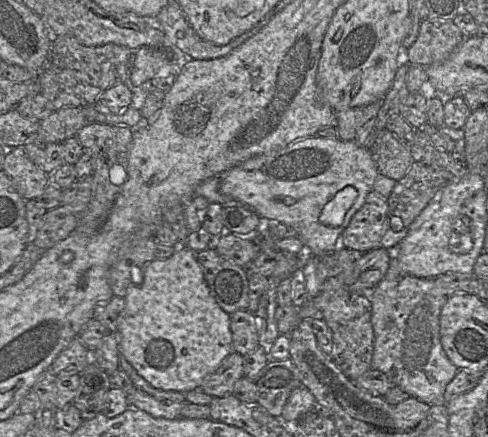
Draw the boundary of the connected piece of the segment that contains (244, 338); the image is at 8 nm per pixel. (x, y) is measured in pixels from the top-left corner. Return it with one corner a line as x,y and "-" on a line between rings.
237,310
230,314
233,351
241,355
258,347
258,321
248,310

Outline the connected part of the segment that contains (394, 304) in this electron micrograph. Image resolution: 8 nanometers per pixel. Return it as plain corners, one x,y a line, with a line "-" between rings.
403,276
395,281
383,278
368,295
374,334
371,368
386,374
395,386
399,386
410,397
428,405
444,403
445,388
459,370
447,357
440,340
439,317
447,296
436,286
433,278
414,276

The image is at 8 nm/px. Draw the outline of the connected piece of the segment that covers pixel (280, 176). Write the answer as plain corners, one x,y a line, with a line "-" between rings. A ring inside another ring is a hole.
317,135
298,140
278,151
252,157
240,163
220,177
220,191
223,195
253,210
259,217
274,220
293,227
298,238
313,256
330,255
339,247
339,237
349,225
353,215
362,207
379,174
371,151
361,145
340,139
327,139
-
345,187
356,190
355,199
346,212
343,223
338,227
323,225
319,221
325,204

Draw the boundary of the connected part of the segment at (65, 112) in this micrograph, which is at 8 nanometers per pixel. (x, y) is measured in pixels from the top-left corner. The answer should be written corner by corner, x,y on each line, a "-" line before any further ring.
65,107
59,109
39,123
38,136
48,142
63,142
76,137
78,131
87,123
84,107

